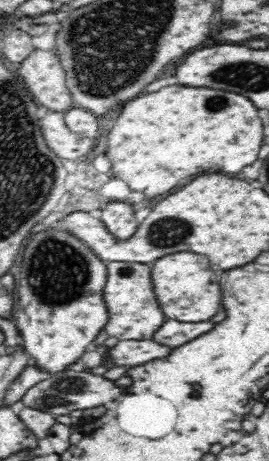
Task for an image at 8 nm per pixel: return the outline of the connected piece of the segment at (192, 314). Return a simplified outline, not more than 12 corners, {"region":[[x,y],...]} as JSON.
{"region":[[204,255],[151,264],[168,320],[198,323],[220,309],[218,277]]}

